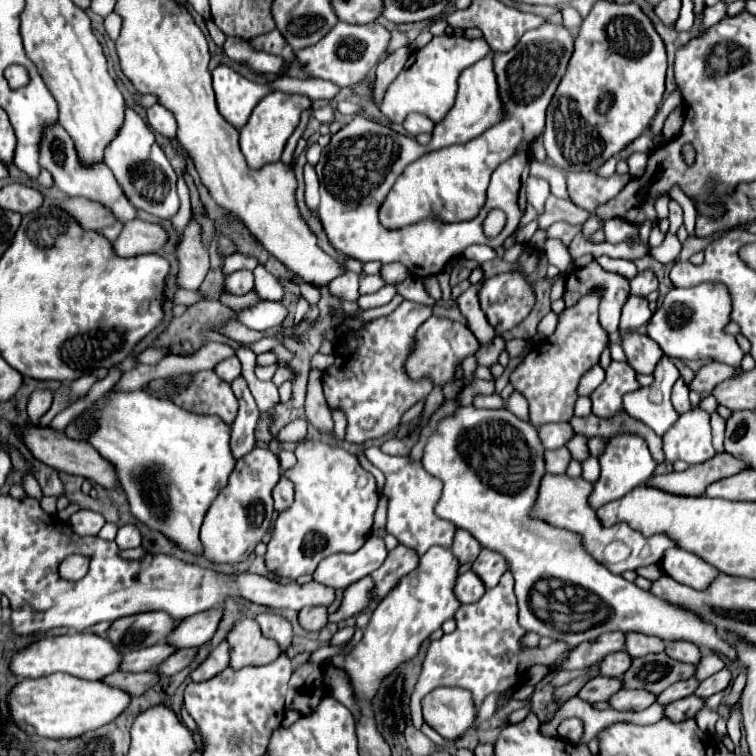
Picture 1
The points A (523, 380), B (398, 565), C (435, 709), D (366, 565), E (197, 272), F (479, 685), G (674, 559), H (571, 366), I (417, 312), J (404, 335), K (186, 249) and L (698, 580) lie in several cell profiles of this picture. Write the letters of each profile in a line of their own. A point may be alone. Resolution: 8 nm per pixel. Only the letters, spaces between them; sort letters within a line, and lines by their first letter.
A H
B
C
D
E K
F
G L
I J

